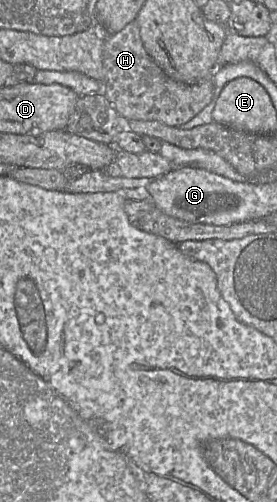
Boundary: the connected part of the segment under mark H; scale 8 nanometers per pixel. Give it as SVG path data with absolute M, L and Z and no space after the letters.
M136 20L104 40L105 81L102 92L127 120L160 121L180 127L200 113L213 98L213 80L186 84L170 78L147 53Z

